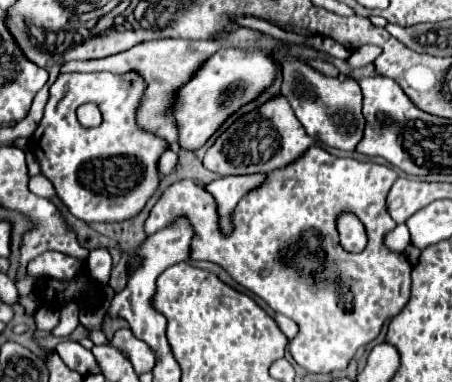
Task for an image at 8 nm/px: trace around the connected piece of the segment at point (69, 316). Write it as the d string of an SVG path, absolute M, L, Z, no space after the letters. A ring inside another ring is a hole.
M66 305L62 307L60 311L60 323L56 329L52 329L52 335L54 337L64 337L64 335L70 335L76 327L78 327L78 311L80 307L78 305Z

